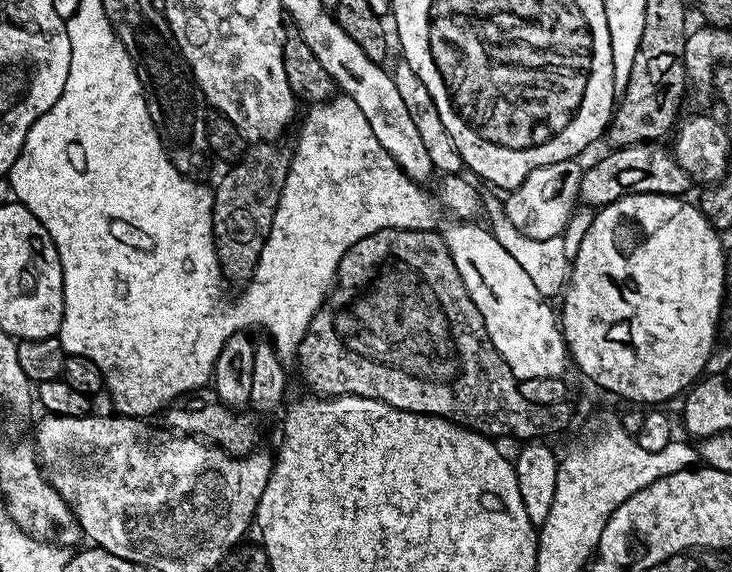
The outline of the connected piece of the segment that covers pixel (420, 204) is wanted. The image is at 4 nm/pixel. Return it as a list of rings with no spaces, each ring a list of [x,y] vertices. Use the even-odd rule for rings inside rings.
[[[343,94],[311,105],[304,120],[304,133],[300,145],[291,153],[292,169],[288,171],[286,186],[278,202],[276,223],[270,226],[268,241],[262,246],[260,262],[256,266],[256,324],[268,328],[270,343],[281,357],[295,357],[300,343],[316,311],[323,306],[336,283],[336,271],[350,246],[378,230],[409,228],[410,230],[435,229],[436,208],[425,189],[412,181],[400,169],[398,162],[382,150],[382,142],[374,138],[366,114],[358,110],[354,98]]]

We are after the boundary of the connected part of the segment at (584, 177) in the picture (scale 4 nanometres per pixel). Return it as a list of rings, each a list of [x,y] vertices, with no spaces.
[[[656,142],[631,144],[625,148],[612,148],[597,164],[585,167],[580,173],[580,200],[588,206],[613,204],[624,196],[632,194],[662,194],[683,197],[684,192],[694,188],[694,181],[676,160]]]

